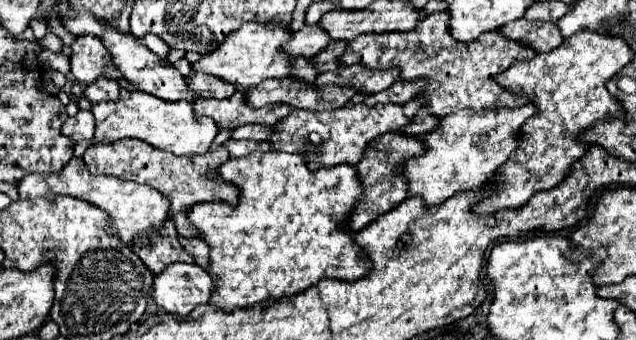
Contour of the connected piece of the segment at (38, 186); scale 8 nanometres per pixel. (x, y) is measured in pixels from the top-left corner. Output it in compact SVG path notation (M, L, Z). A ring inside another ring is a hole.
M72 156L72 160L60 170L52 174L26 174L26 178L18 184L20 198L34 198L34 196L56 196L56 194L70 194L82 198L102 210L106 210L112 218L110 230L114 230L124 242L132 244L136 234L144 230L160 230L162 224L170 218L170 200L154 190L148 184L128 182L114 176L92 176L86 162L82 158Z

